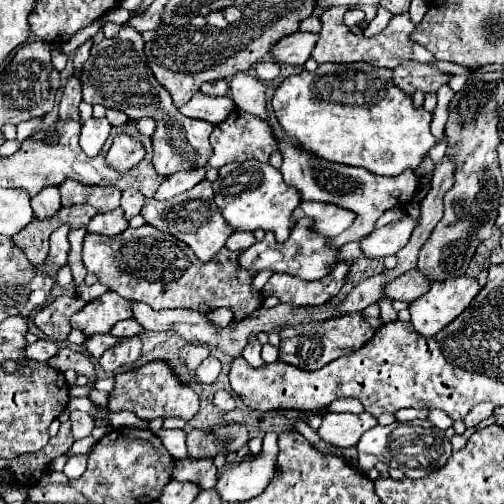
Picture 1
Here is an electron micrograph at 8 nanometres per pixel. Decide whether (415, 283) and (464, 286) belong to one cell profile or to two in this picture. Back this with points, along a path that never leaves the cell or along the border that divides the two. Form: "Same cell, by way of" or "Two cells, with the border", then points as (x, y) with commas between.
Two cells, with the border (409, 304), (415, 301), (415, 299), (418, 299), (421, 295), (424, 295), (424, 292), (428, 291), (428, 288), (430, 287), (431, 283)

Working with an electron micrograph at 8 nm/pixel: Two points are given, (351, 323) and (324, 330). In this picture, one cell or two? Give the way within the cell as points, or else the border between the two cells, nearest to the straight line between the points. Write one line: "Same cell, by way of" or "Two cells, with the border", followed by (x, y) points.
Same cell, by way of (327, 327)

